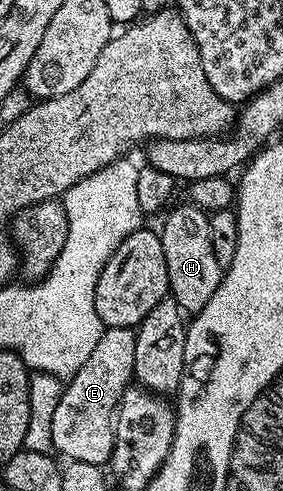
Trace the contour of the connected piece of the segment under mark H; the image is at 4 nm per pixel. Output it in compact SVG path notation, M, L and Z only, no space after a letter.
M184 201L180 207L173 207L166 212L167 220L164 221L159 231L159 240L165 249L165 265L169 269L169 285L171 286L169 295L177 301L177 305L184 313L194 317L201 309L205 309L205 305L209 305L209 297L217 293L225 268L217 265L217 257L213 254L213 241L209 241L210 214L202 211L190 201Z

